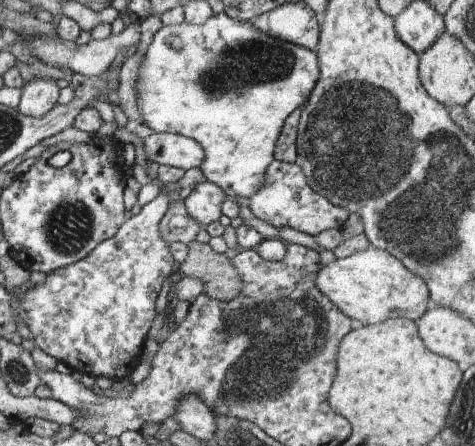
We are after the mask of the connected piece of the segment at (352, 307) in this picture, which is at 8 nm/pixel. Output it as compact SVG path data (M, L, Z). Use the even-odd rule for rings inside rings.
M373 246L329 262L319 270L315 284L345 316L355 320L360 326L401 317L417 324L431 307L430 292L423 278L411 274L396 256Z

